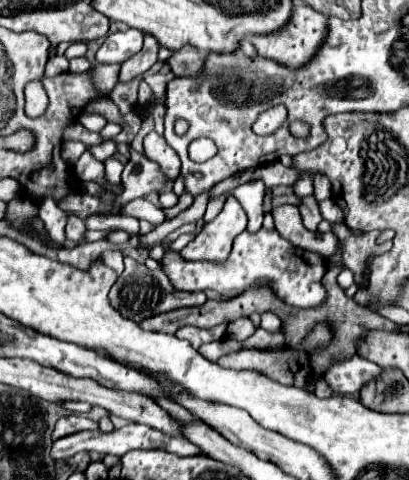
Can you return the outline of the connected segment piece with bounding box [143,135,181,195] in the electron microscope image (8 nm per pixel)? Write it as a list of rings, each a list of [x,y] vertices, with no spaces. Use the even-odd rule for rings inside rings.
[[[147,135],[145,137],[145,143],[143,143],[143,153],[147,159],[151,159],[153,163],[159,165],[161,173],[167,177],[164,183],[164,187],[160,191],[159,195],[168,193],[173,190],[175,177],[179,175],[179,169],[181,169],[181,163],[177,159],[177,153],[165,143],[163,137],[159,135]]]

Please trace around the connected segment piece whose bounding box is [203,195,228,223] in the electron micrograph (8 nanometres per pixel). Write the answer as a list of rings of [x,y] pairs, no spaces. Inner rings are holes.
[[[221,195],[221,197],[216,197],[209,201],[206,212],[203,216],[204,223],[210,222],[218,215],[227,197],[228,195]]]

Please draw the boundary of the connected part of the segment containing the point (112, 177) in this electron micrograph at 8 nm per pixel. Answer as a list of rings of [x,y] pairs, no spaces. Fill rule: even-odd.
[[[107,159],[105,161],[105,179],[111,183],[111,185],[117,185],[121,187],[121,173],[123,173],[123,165],[117,161],[117,159]]]

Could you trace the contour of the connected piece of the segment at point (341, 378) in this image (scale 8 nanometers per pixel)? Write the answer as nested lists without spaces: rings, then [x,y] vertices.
[[[355,355],[355,359],[349,359],[349,361],[333,363],[329,367],[329,371],[325,373],[329,387],[339,395],[357,393],[369,381],[377,381],[379,377],[381,377],[381,367],[377,367],[375,363],[371,363],[359,355]]]

